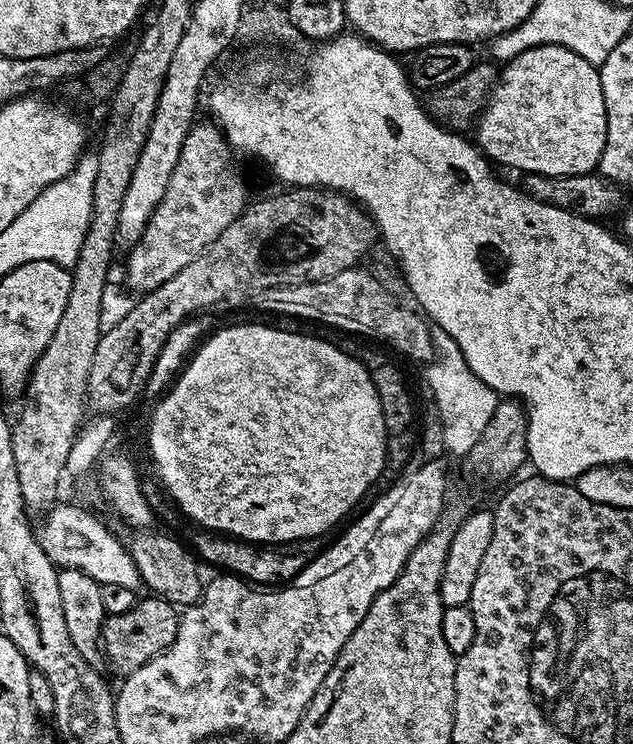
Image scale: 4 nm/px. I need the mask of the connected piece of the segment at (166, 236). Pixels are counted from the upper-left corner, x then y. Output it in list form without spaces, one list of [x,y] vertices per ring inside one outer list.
[[[193,123],[188,129],[182,142],[180,157],[174,166],[174,174],[170,174],[170,186],[166,186],[166,194],[162,194],[162,200],[158,202],[146,230],[142,230],[140,240],[127,249],[128,269],[124,276],[130,287],[137,288],[137,293],[143,294],[162,286],[162,282],[174,278],[174,274],[178,274],[182,266],[190,266],[190,262],[194,262],[198,254],[205,252],[214,238],[218,238],[218,234],[222,234],[222,230],[226,230],[226,226],[230,226],[230,222],[234,222],[234,218],[238,218],[249,203],[248,188],[232,165],[232,145],[215,123],[200,123]]]

